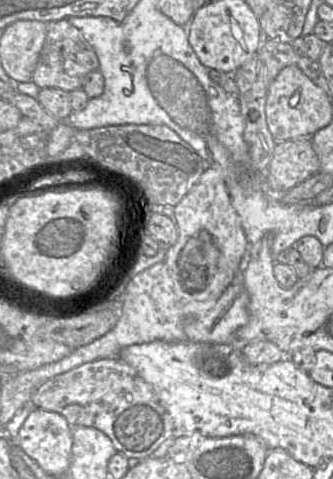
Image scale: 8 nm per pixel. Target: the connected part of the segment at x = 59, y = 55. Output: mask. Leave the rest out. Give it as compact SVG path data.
M68 19L47 23L47 35L32 74L32 81L40 88L58 88L72 92L82 88L85 77L98 70L97 54L82 33Z

